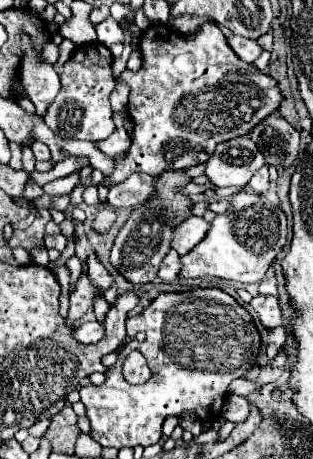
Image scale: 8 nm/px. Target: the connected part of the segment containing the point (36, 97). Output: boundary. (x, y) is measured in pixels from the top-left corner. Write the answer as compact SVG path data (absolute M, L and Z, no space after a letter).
M25 31L21 33L21 47L23 47L23 59L19 77L25 87L25 93L33 101L39 115L45 115L45 109L51 105L55 95L61 89L59 75L43 57L39 57L39 51L31 45L31 35Z

